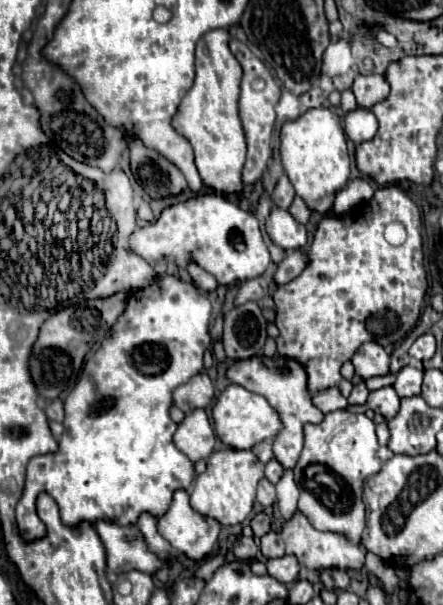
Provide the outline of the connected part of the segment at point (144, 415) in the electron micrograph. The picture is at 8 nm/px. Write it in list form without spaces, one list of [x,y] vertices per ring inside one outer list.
[[[165,276],[157,282],[153,282],[151,286],[143,288],[143,290],[135,290],[129,294],[127,298],[127,306],[125,310],[121,312],[121,316],[117,318],[117,322],[111,326],[109,334],[101,340],[101,346],[93,352],[93,356],[87,358],[85,366],[83,366],[83,374],[79,378],[79,382],[75,384],[75,388],[71,390],[71,394],[65,398],[65,420],[63,420],[63,434],[61,434],[61,440],[59,440],[59,448],[57,452],[51,452],[51,454],[39,454],[39,456],[33,456],[27,464],[27,480],[25,480],[25,490],[23,490],[23,496],[21,500],[17,502],[17,528],[19,528],[19,534],[25,542],[31,542],[31,540],[39,540],[39,538],[45,538],[47,534],[47,528],[45,524],[41,522],[41,518],[37,516],[37,508],[35,508],[35,502],[37,502],[37,496],[41,492],[47,492],[49,496],[53,496],[53,500],[57,502],[59,506],[59,512],[61,512],[61,522],[63,524],[69,524],[69,526],[79,526],[79,522],[89,522],[89,524],[95,524],[99,520],[109,520],[109,522],[119,522],[119,526],[129,526],[129,524],[137,524],[137,518],[141,514],[151,514],[155,518],[163,516],[167,510],[169,510],[169,504],[173,500],[173,494],[175,490],[189,490],[191,482],[193,482],[193,476],[195,476],[195,470],[193,470],[193,462],[189,462],[187,454],[183,454],[175,444],[173,444],[173,434],[177,430],[177,424],[169,418],[169,406],[173,404],[173,388],[179,386],[179,384],[185,384],[191,376],[199,374],[203,370],[203,354],[207,350],[207,346],[211,344],[211,338],[209,338],[209,320],[211,320],[211,302],[207,300],[205,294],[201,294],[197,290],[197,286],[193,282],[183,282],[175,276]]]

